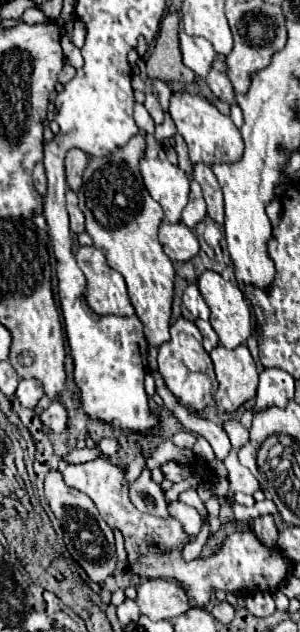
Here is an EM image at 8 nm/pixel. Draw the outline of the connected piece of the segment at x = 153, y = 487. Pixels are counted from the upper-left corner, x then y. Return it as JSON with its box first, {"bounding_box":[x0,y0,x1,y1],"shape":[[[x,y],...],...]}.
{"bounding_box":[130,470,170,518],"shape":[[[142,470],[138,480],[130,486],[130,500],[138,510],[142,510],[146,514],[170,518],[168,508],[166,508],[166,500],[164,500],[164,492],[150,478],[150,472],[146,472],[146,470]]]}

